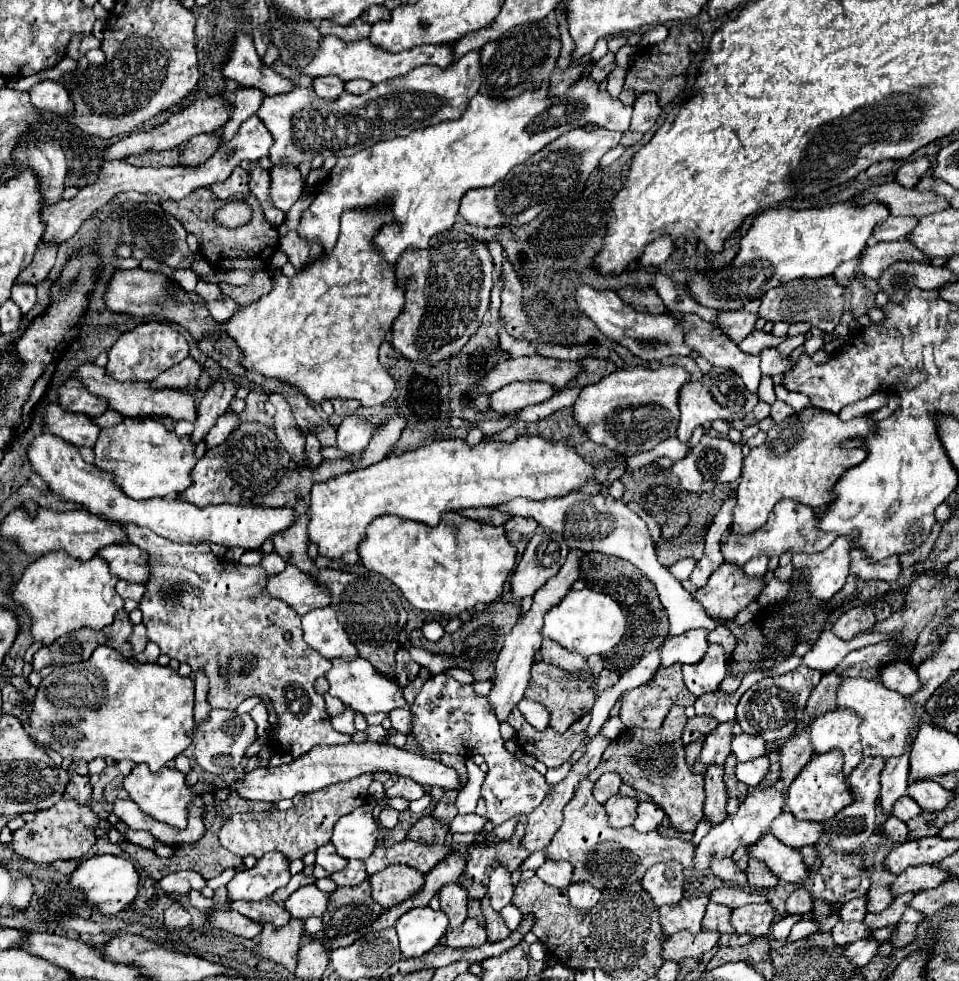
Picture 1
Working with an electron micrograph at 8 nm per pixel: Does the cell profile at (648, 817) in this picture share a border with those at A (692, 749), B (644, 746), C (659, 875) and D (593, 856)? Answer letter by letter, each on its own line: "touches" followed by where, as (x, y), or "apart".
A: apart
B: touches (660, 806)
C: apart
D: touches (642, 832)

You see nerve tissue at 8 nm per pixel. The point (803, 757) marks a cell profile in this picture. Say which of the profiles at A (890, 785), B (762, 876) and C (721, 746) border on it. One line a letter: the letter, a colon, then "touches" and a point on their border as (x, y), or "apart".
A: apart
B: apart
C: apart

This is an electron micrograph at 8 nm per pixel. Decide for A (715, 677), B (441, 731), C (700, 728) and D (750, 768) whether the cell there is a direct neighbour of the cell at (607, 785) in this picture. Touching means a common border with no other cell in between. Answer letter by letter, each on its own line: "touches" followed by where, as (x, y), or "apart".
A: apart
B: apart
C: apart
D: apart

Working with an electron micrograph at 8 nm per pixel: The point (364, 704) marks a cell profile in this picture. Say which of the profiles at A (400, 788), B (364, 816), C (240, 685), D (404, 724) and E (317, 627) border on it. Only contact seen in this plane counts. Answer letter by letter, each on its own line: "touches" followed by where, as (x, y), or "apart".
A: apart
B: apart
C: touches (329, 668)
D: touches (398, 707)
E: touches (344, 657)

